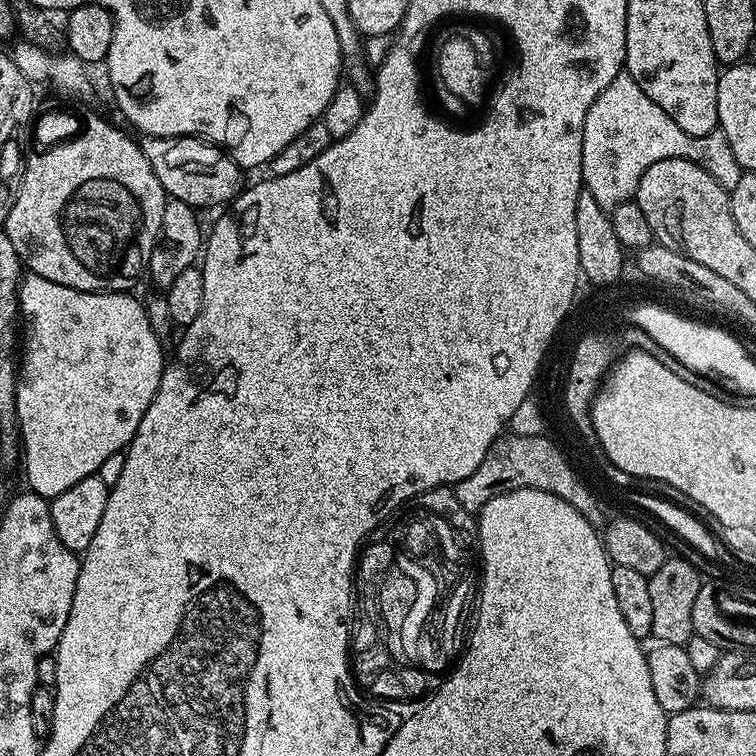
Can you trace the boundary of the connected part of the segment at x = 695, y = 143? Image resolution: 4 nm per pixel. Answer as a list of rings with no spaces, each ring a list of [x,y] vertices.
[[[619,72],[614,82],[594,98],[594,106],[590,106],[590,114],[586,114],[586,126],[582,130],[583,187],[594,194],[598,206],[606,210],[617,208],[635,197],[644,171],[666,158],[682,158],[702,166],[729,190],[738,186],[742,175],[738,158],[734,158],[734,150],[730,150],[724,132],[717,130],[701,136],[686,134],[654,98],[646,98],[646,90],[634,82],[629,72]]]

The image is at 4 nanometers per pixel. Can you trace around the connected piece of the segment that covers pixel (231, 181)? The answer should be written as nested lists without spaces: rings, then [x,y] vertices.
[[[144,136],[139,145],[142,154],[146,154],[146,162],[150,162],[154,174],[158,174],[165,193],[171,199],[186,202],[193,210],[227,206],[245,187],[245,173],[240,165],[235,164],[224,149],[199,136]]]

